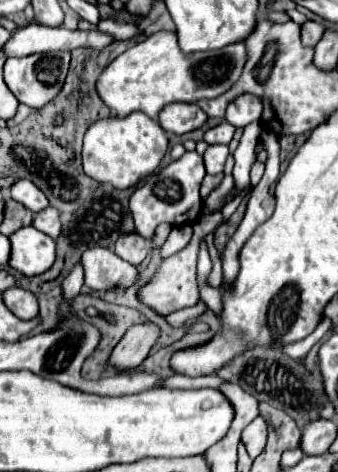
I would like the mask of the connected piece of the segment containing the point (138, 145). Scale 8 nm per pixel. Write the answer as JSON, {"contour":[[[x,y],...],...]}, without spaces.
{"contour":[[[135,112],[135,114],[129,114],[125,118],[109,116],[109,118],[93,122],[89,126],[89,130],[85,132],[85,138],[83,138],[83,172],[97,182],[107,182],[117,190],[125,190],[125,188],[135,186],[145,176],[149,176],[159,166],[167,148],[169,148],[169,140],[167,140],[163,128],[159,126],[157,120],[147,118],[147,114]]]}

